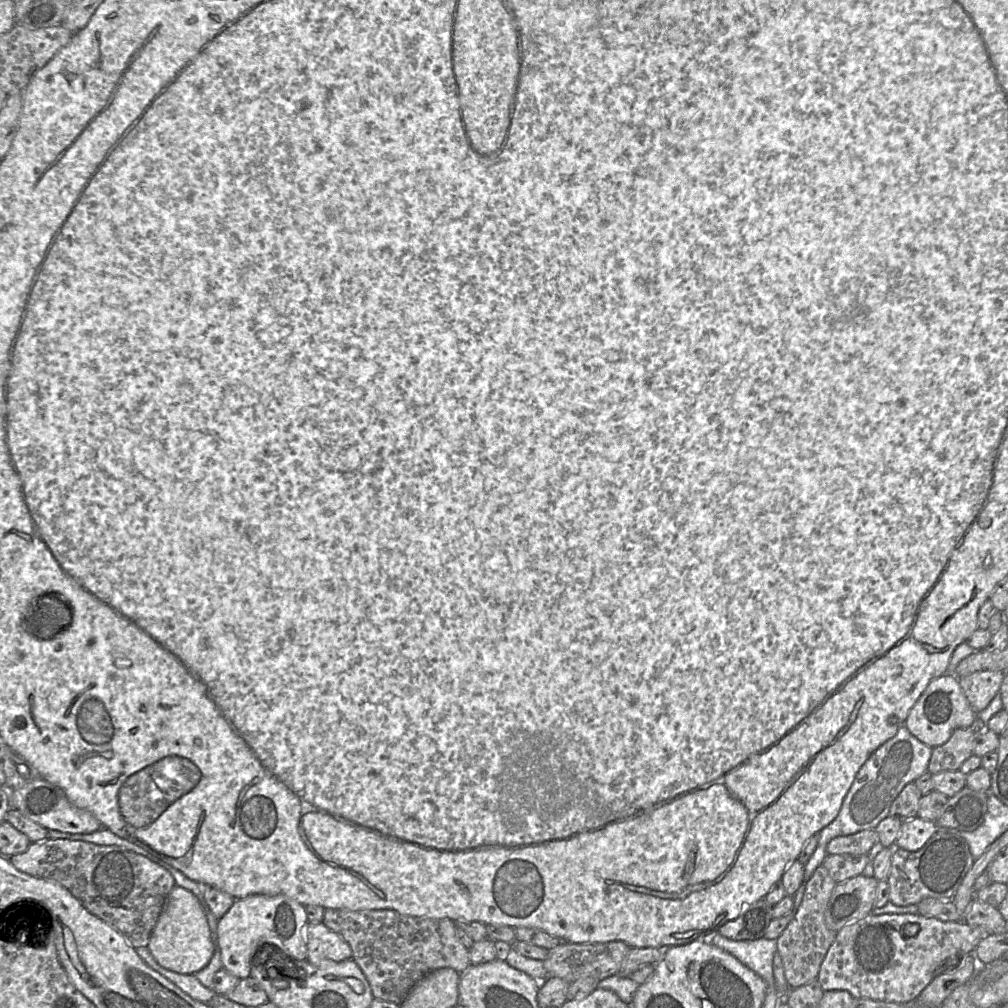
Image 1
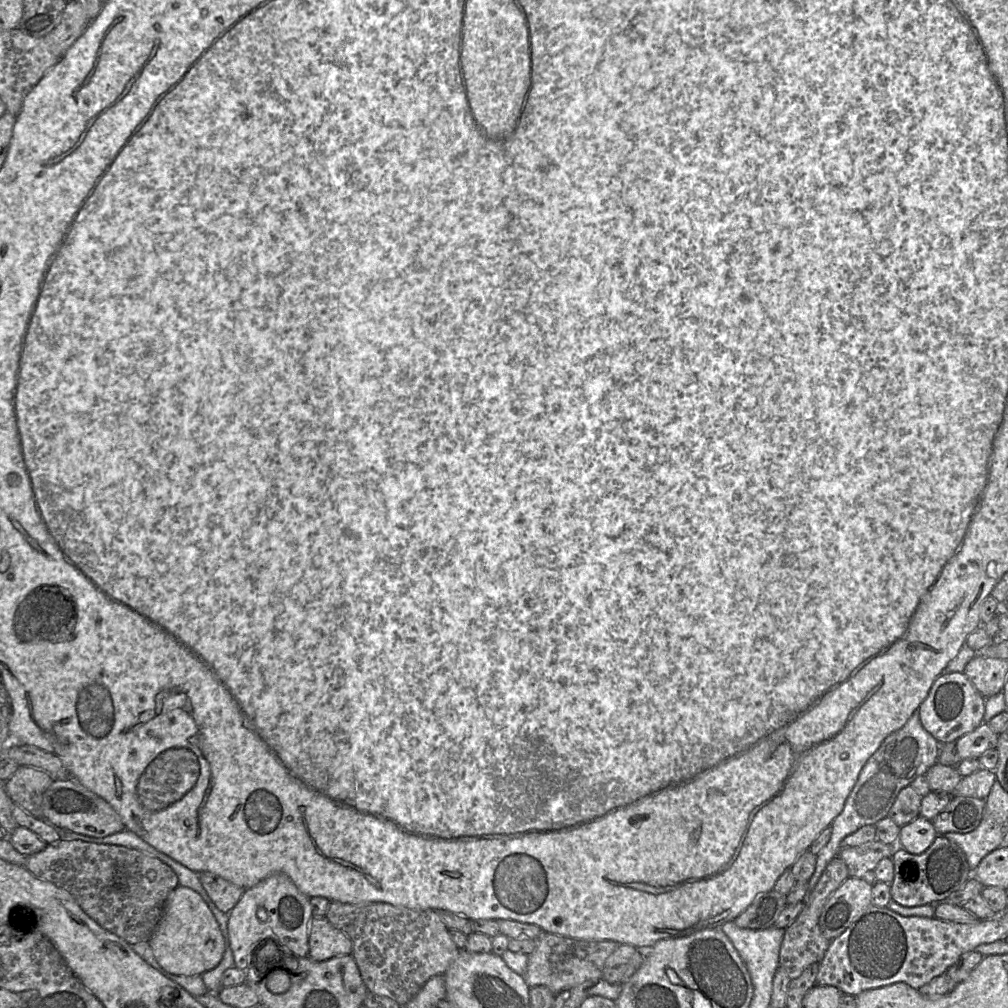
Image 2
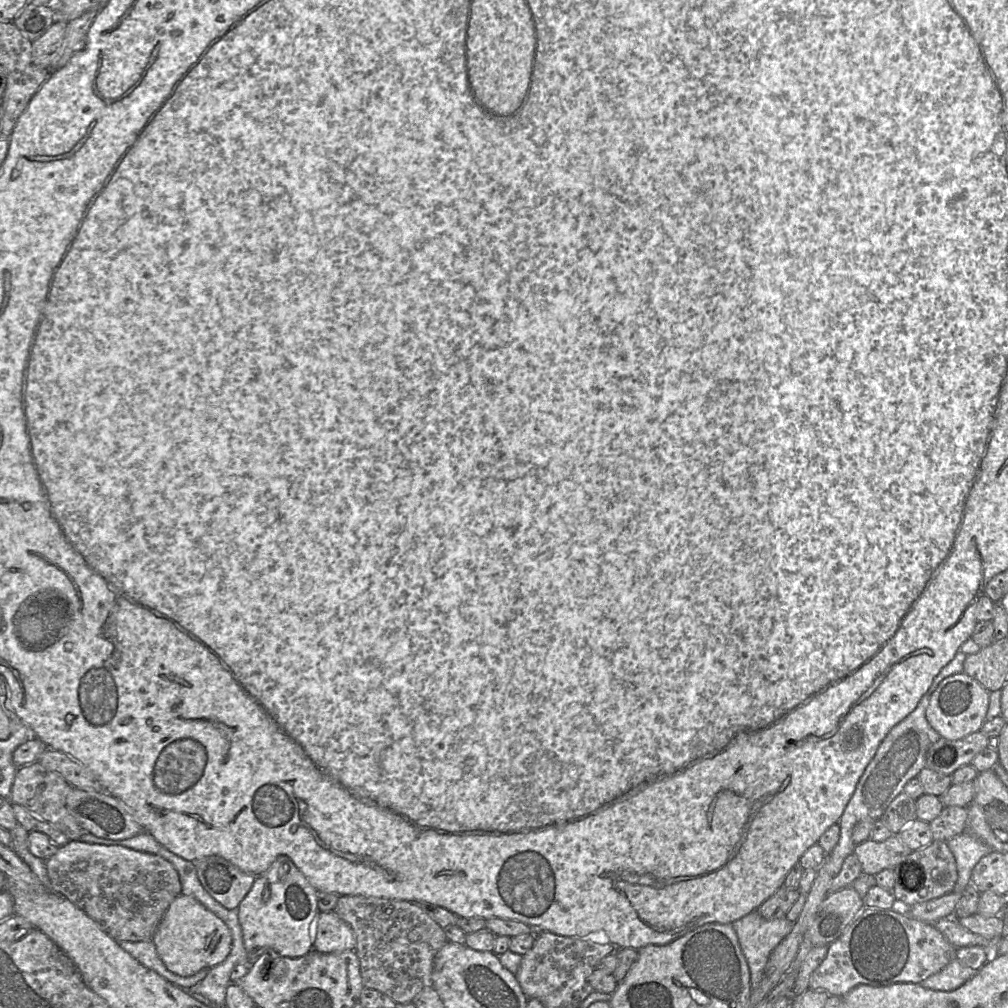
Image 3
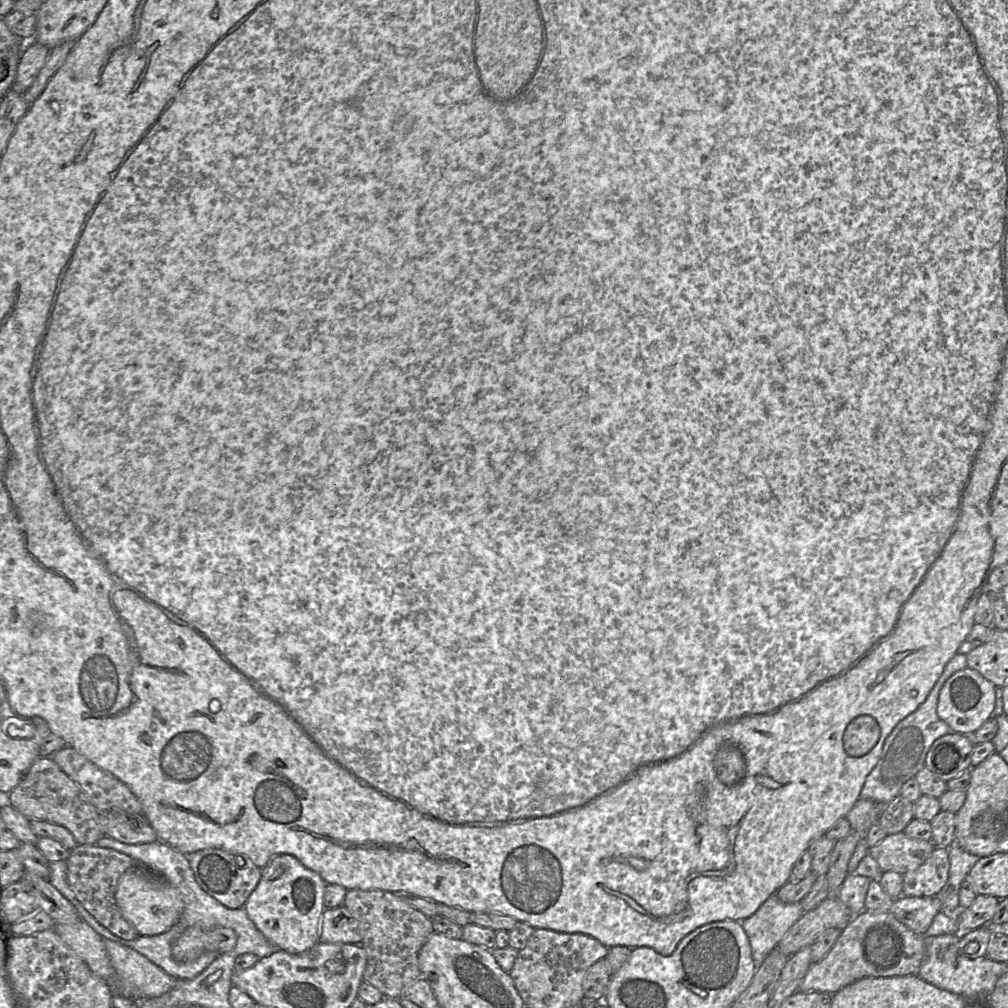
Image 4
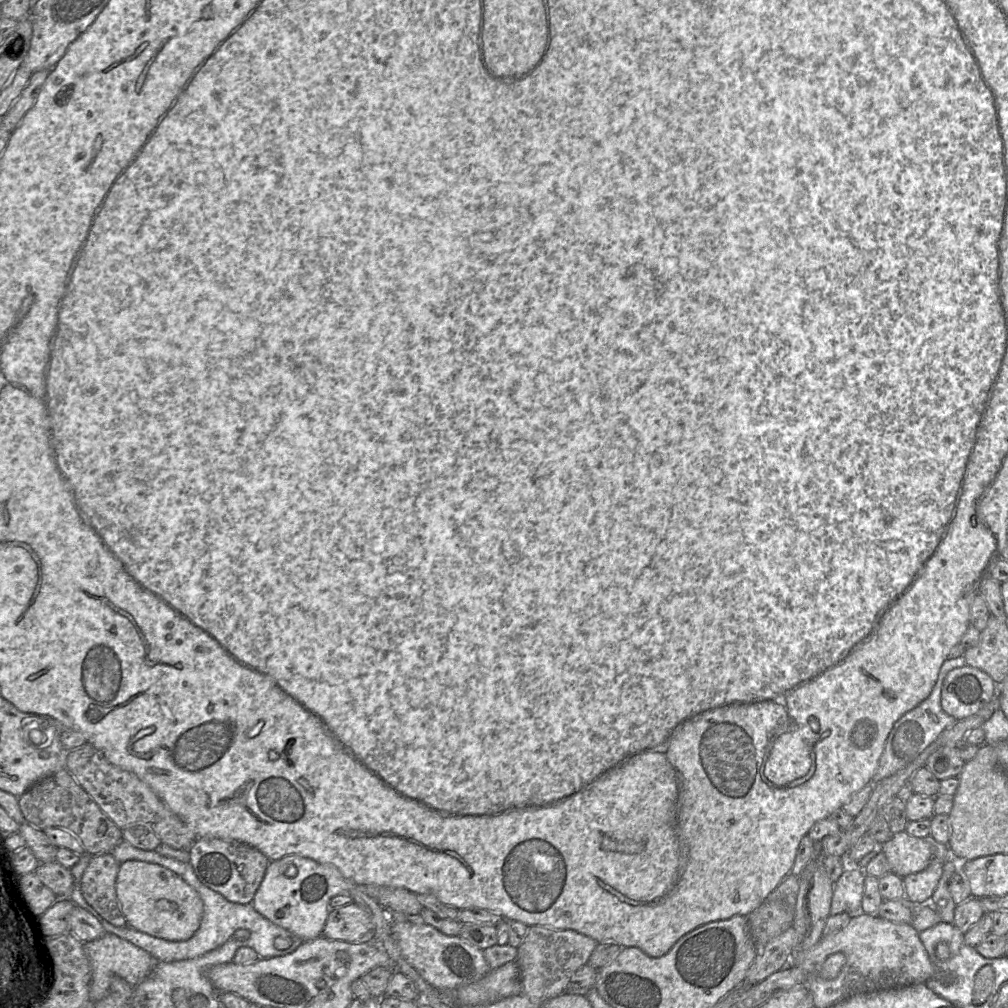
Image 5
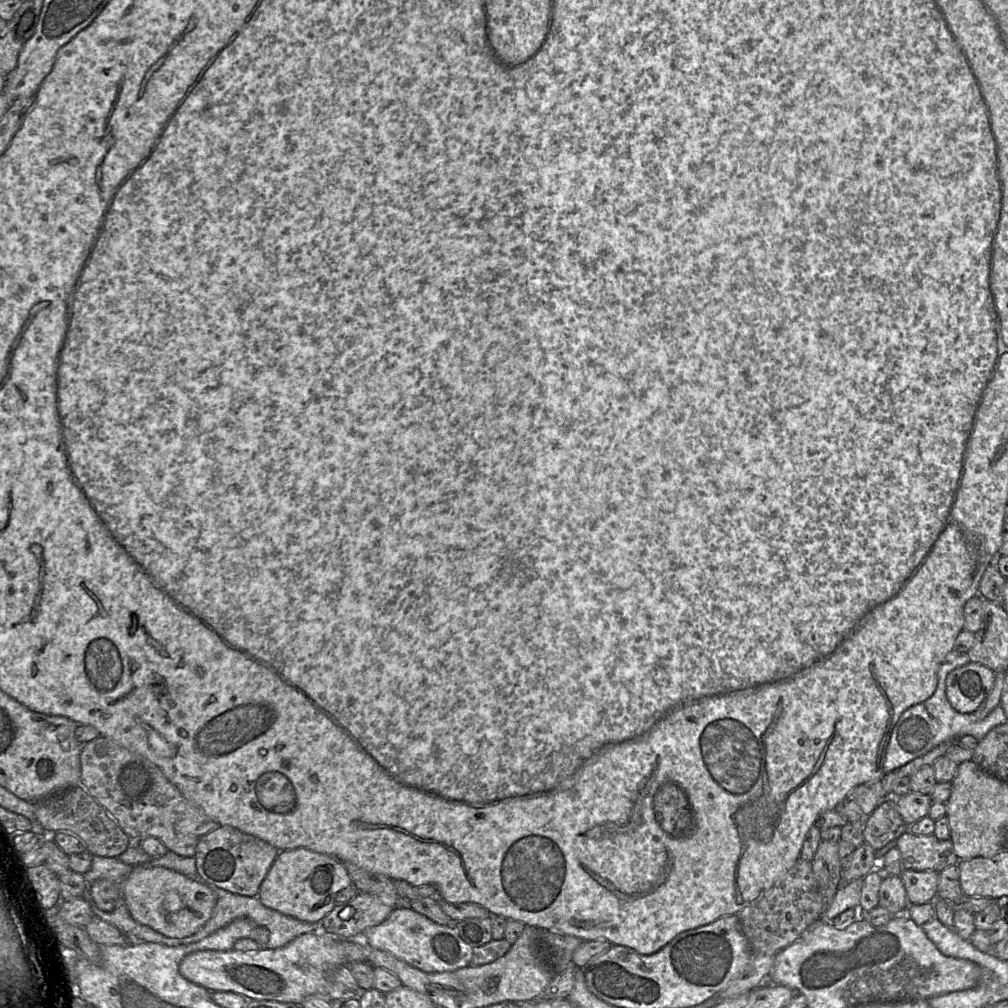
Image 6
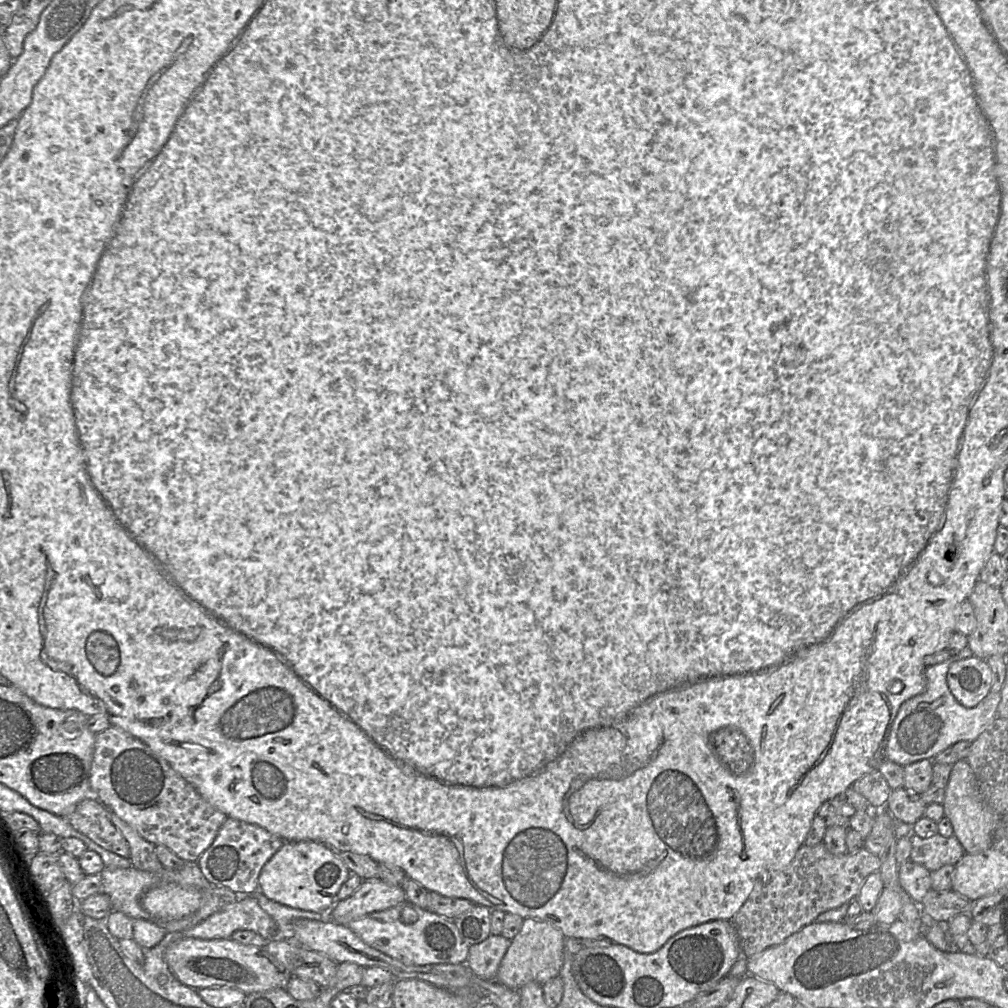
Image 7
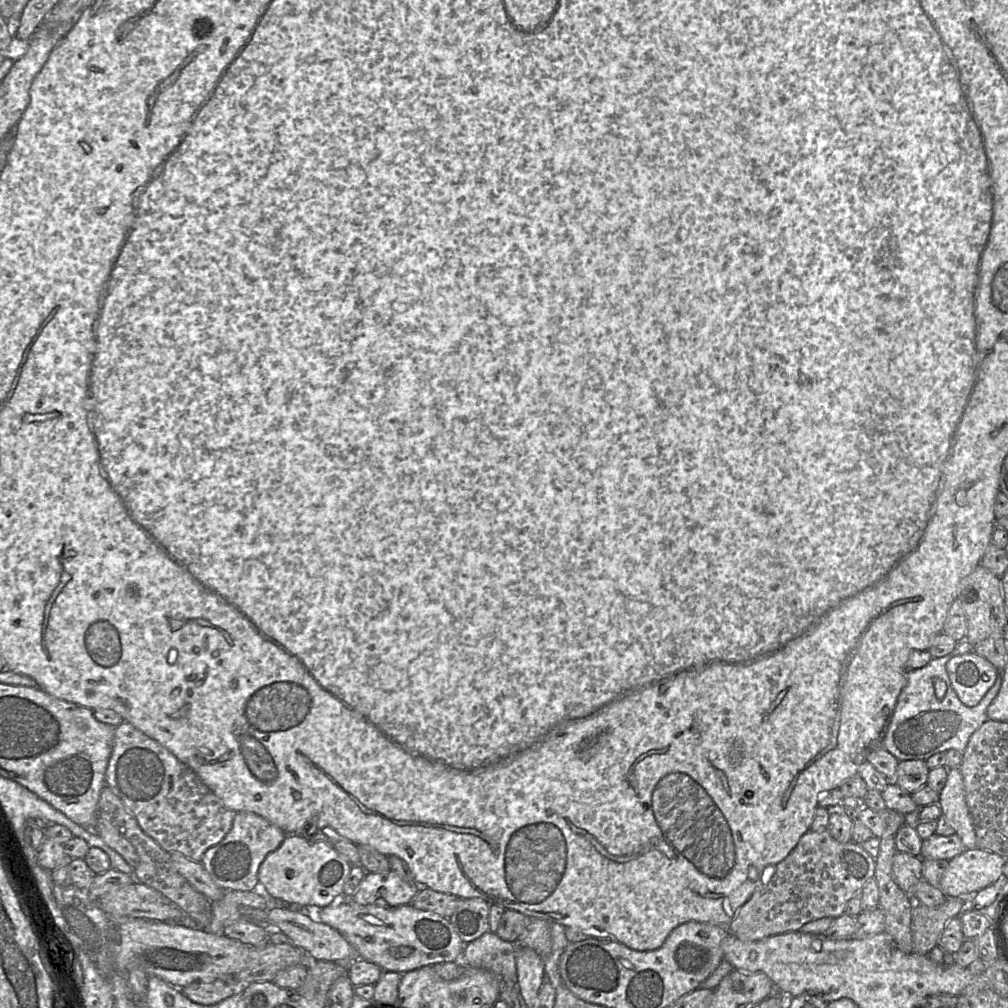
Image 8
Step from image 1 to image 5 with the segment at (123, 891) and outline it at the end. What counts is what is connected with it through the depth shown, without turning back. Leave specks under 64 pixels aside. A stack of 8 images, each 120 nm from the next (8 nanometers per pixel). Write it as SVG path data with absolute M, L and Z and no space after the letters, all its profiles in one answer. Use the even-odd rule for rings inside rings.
M110 853L92 856L81 878L81 891L101 917L116 927L125 927L127 920L116 892L120 864Z

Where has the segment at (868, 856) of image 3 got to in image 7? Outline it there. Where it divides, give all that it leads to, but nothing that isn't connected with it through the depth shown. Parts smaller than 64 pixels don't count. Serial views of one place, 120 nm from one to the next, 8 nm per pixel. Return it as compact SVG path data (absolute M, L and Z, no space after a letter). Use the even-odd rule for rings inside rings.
M938 833L927 838L911 835L910 861L935 871L944 865L955 865L965 854L956 836L944 837Z

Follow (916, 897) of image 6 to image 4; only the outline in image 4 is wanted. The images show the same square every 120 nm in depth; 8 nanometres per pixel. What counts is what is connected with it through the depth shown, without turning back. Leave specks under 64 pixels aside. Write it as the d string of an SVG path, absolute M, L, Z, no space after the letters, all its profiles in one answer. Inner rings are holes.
M935 847L921 866L903 875L902 896L937 895L948 881L949 869L949 849Z

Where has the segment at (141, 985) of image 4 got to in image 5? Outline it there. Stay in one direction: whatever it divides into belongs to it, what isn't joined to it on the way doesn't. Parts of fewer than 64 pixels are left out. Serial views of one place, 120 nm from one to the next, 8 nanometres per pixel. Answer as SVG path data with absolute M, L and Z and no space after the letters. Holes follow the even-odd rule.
M106 933L98 939L84 943L84 951L92 970L90 983L92 1004L103 999L110 992L113 977L118 976L124 979L134 988L151 973L158 963L145 950L111 933Z

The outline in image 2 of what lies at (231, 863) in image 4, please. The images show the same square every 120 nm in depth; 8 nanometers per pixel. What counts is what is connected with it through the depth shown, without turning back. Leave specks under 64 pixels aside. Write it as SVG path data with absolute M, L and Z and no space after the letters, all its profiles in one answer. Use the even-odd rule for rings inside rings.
M202 872L198 874L202 886L213 903L219 910L229 914L246 889L243 889L211 872Z

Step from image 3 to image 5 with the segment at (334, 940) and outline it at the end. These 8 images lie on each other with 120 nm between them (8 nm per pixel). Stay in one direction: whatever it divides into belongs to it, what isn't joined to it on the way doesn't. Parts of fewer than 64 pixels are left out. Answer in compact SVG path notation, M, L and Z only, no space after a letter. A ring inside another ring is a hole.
M355 902L329 910L322 936L349 943L373 941L375 926L369 915Z

